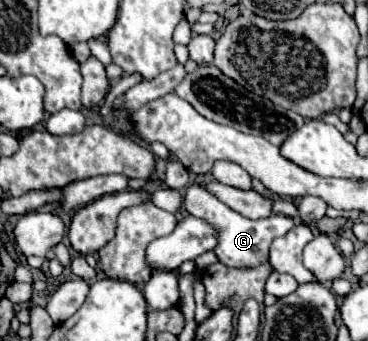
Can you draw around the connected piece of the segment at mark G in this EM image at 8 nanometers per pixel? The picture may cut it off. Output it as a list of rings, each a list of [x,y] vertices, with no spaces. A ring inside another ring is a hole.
[[[193,184],[187,188],[183,206],[189,214],[207,220],[209,224],[213,224],[219,230],[219,244],[215,246],[215,254],[219,256],[219,262],[223,262],[225,266],[231,266],[231,268],[245,268],[245,266],[253,268],[253,266],[259,266],[265,260],[269,260],[271,242],[277,236],[285,236],[295,224],[293,218],[283,216],[283,214],[273,214],[263,220],[243,218],[239,212],[235,212],[227,204],[223,204],[217,196],[209,194],[209,190],[205,190],[205,186],[201,186],[201,184]]]

